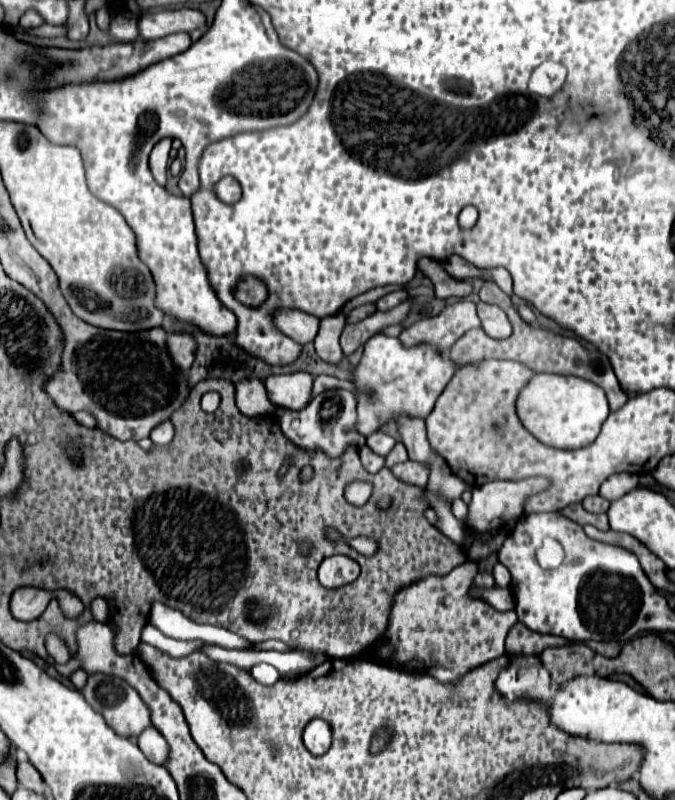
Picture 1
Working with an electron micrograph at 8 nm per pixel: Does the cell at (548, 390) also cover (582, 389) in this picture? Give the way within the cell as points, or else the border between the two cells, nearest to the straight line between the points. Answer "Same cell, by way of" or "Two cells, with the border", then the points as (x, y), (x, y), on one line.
Same cell, by way of (566, 397)

